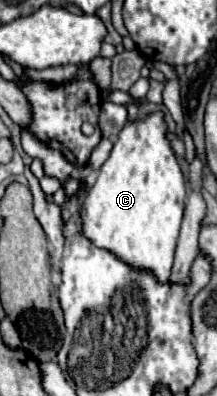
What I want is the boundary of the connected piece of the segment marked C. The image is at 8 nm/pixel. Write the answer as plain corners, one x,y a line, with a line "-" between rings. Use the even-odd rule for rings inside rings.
160,111
150,113
142,121
126,123
96,183
86,191
80,209
82,235
92,245
114,253
122,263
150,273
164,285
168,283
174,261
184,199
186,181
166,139
164,115

